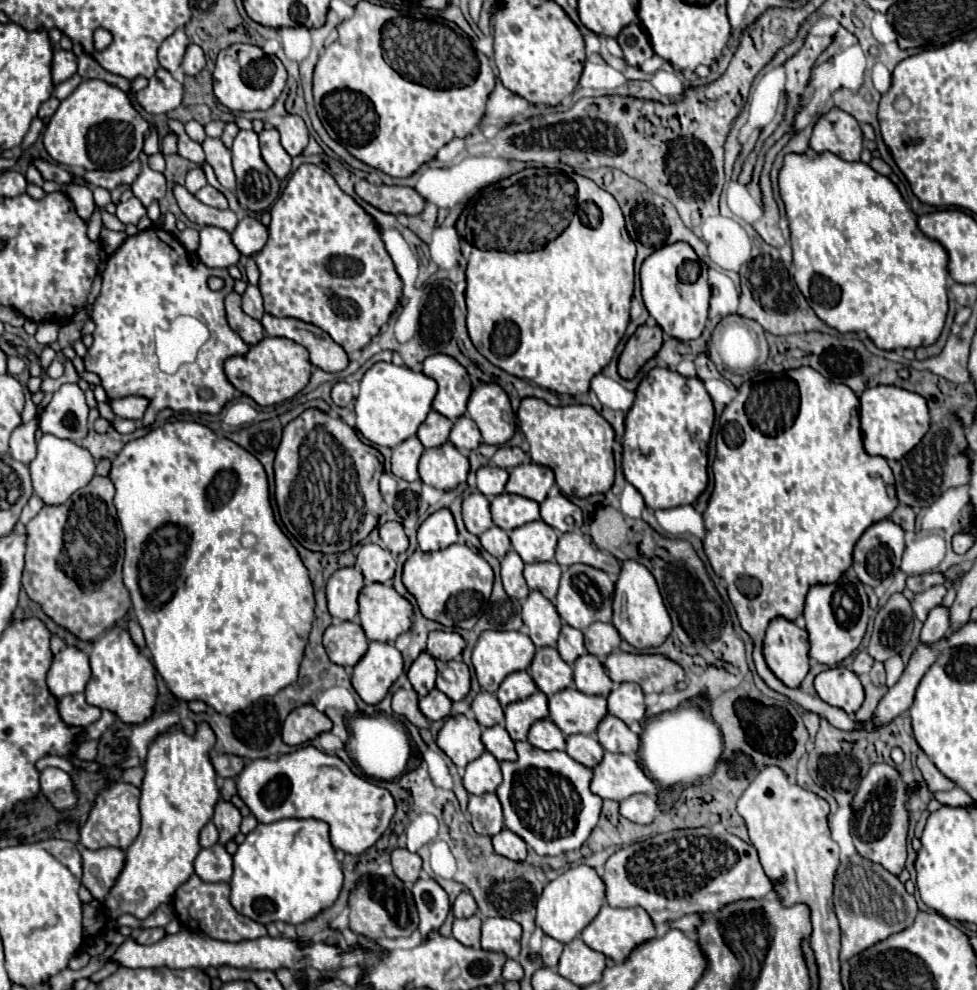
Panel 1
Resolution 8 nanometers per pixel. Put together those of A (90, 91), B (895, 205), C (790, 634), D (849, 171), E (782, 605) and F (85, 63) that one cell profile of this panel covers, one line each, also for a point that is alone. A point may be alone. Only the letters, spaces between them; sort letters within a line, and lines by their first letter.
A
B D
C
E
F

